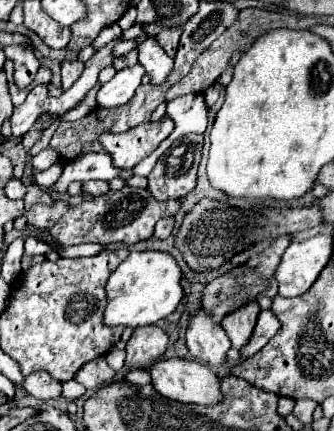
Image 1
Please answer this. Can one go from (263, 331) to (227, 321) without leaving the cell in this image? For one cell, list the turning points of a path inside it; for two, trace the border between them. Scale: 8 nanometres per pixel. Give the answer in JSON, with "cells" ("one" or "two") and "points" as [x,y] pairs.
{"cells":"two","points":[[240,351],[240,348],[250,339],[261,311]]}

